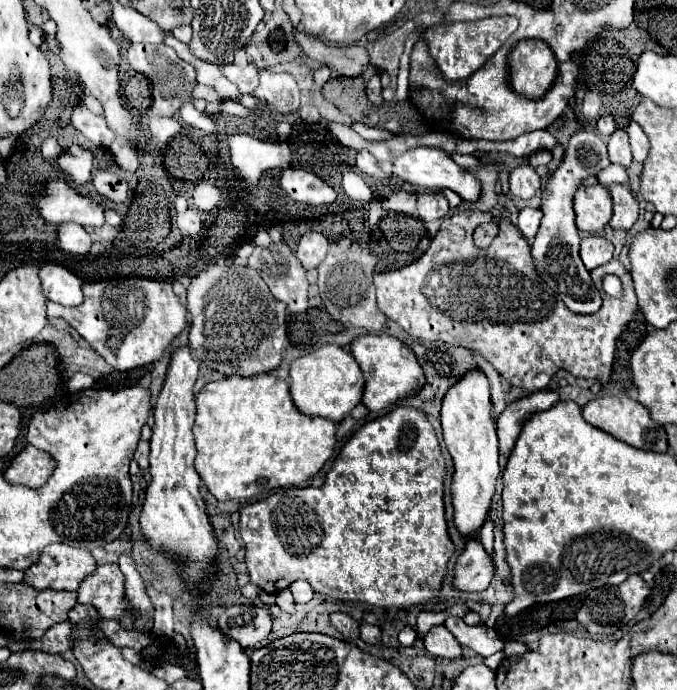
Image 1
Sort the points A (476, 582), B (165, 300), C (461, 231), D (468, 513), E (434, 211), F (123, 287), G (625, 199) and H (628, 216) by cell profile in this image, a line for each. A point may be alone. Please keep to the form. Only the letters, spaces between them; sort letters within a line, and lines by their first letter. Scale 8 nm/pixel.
A
B F
C
D
E
G H

